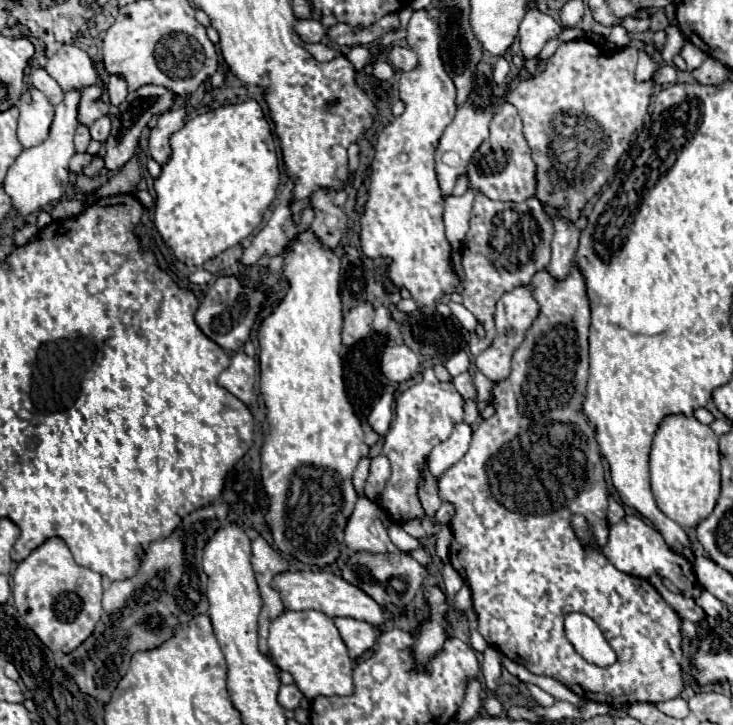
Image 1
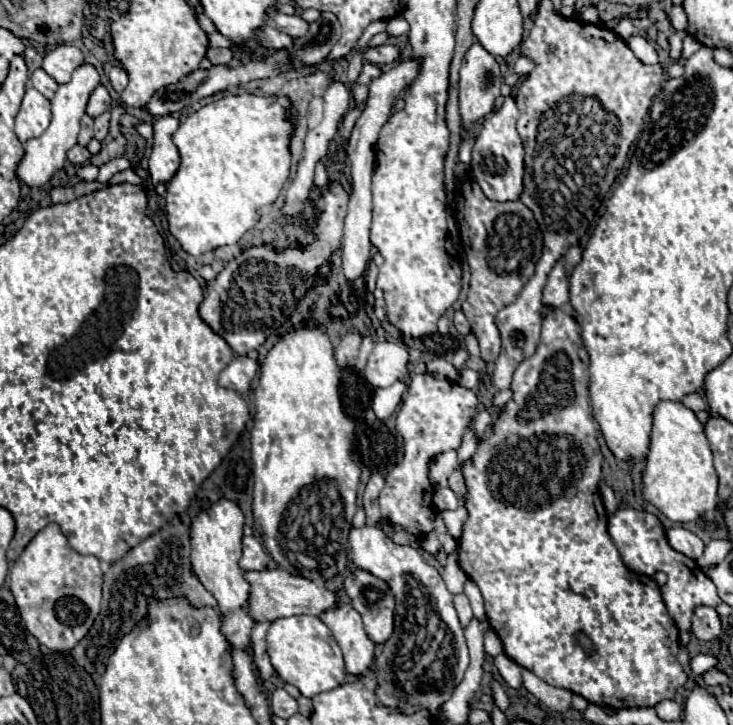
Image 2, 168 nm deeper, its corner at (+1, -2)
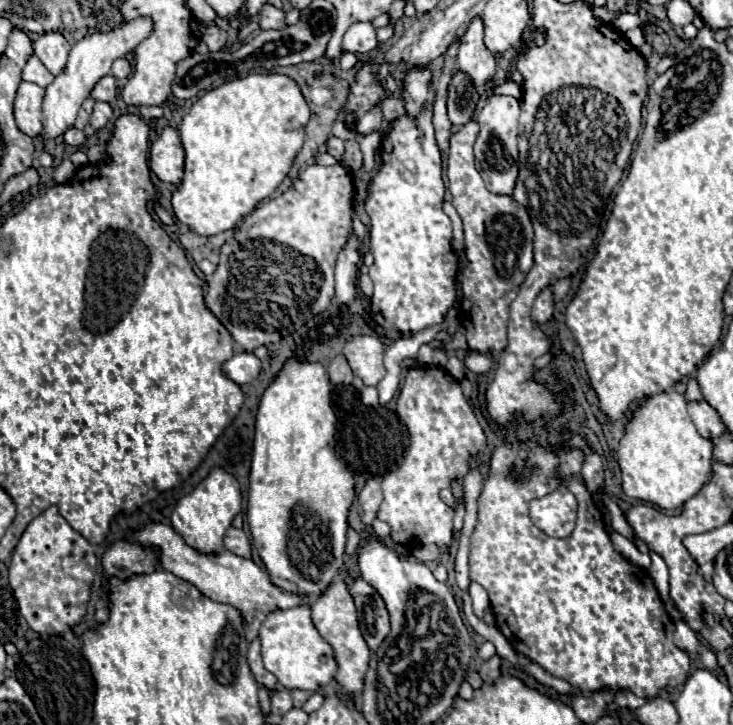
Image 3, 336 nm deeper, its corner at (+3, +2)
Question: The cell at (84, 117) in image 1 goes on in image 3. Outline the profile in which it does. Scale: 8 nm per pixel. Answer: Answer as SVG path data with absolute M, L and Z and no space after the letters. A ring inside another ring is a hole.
M108 74L108 76L100 78L90 96L94 98L94 102L112 102L116 98L116 82L114 82L114 76Z

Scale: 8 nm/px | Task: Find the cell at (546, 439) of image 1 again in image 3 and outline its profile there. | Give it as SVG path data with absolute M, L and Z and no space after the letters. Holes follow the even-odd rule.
M564 428L562 432L562 440L558 442L558 446L554 448L546 448L542 446L540 442L536 440L526 440L526 442L508 442L508 444L502 444L502 446L496 446L494 452L492 452L492 458L490 458L490 468L488 468L488 478L484 480L484 486L482 486L482 494L478 496L478 524L470 536L470 580L472 582L478 582L490 596L490 606L492 606L492 612L494 612L494 618L496 618L496 628L508 638L508 642L514 646L514 650L526 658L530 658L532 662L536 662L538 666L542 666L548 674L552 676L558 676L566 682L570 682L572 686L580 688L582 692L598 692L598 690L630 690L634 692L636 696L642 696L642 698L654 698L658 696L660 690L664 688L672 688L672 686L680 686L684 684L684 680L690 676L690 658L684 650L680 650L674 640L672 640L672 634L674 634L674 620L670 618L670 614L666 612L664 604L662 604L662 598L652 582L652 578L648 578L646 570L642 568L636 568L632 562L628 562L620 552L614 550L614 542L610 540L608 532L606 532L606 526L604 526L604 514L602 510L598 508L598 504L592 500L592 508L580 508L578 510L578 520L576 520L576 528L570 536L566 538L552 538L548 534L544 534L542 530L538 530L530 516L528 516L528 504L534 500L534 498L544 498L546 494L550 494L552 490L556 490L560 486L560 460L562 460L562 448L564 444L572 438L572 432L568 428Z

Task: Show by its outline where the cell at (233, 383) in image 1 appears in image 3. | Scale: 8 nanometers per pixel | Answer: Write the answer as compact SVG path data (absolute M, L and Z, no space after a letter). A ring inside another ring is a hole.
M238 352L234 354L224 366L222 372L236 384L248 384L252 382L260 372L260 360L250 352Z

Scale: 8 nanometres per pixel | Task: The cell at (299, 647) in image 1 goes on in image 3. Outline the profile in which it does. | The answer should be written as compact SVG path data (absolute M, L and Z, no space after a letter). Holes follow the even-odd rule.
M308 606L276 610L268 614L264 624L260 626L258 636L262 642L262 658L266 670L272 672L288 690L300 688L306 692L316 692L334 682L338 670L334 650L316 630Z

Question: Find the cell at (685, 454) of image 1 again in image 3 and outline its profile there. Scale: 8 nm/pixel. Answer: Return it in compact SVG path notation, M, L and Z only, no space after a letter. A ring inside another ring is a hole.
M668 390L646 398L634 412L634 418L626 424L626 434L620 442L618 462L622 470L622 490L630 498L638 498L644 502L652 502L664 510L682 508L692 496L696 496L702 486L712 480L712 448L714 444L702 438L686 410L686 400L682 394Z

